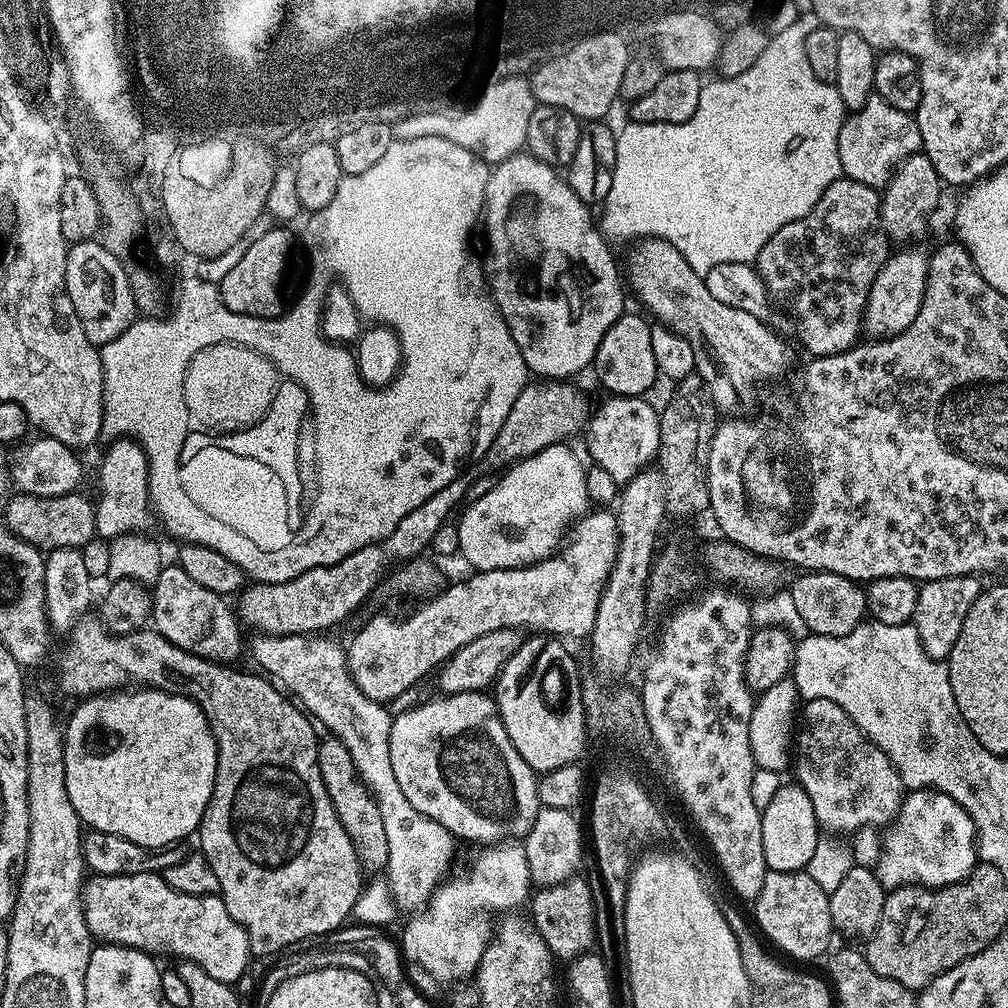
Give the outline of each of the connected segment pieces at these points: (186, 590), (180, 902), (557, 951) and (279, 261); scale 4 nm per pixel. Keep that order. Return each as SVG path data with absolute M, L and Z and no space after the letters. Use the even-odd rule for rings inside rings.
M172 562L172 565L161 567L160 573L158 574L158 578L156 579L156 583L151 585L150 595L152 598L152 611L150 613L150 624L153 629L157 632L161 632L164 637L170 641L174 646L178 646L182 650L186 650L190 654L194 654L195 656L200 656L204 660L214 660L217 662L232 662L236 655L240 652L240 628L236 625L236 620L238 622L237 613L234 611L233 605L232 608L227 604L229 602L223 595L218 593L214 593L213 590L206 589L205 586L202 586L201 583L194 582L192 578L186 574L185 570L180 568L179 563Z
M159 872L93 875L84 886L84 917L97 941L139 948L149 954L169 952L175 958L202 966L210 978L218 978L223 984L235 985L248 968L248 935L230 918L230 910L226 910L219 895L178 894L166 886Z
M583 875L571 876L560 884L550 884L541 887L540 892L533 891L530 896L532 904L532 920L536 933L546 942L553 957L571 962L578 956L583 956L597 943L596 917L598 909L592 901L592 888L583 880Z
M272 227L276 228L262 233L257 240L249 239L248 249L237 258L236 265L218 280L226 306L230 306L230 310L236 314L273 320L285 311L284 271L288 268L288 255L292 252L292 236L284 229L287 227Z

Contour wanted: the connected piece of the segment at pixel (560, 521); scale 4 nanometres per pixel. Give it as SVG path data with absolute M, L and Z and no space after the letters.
M561 442L554 446L546 446L546 450L542 450L538 454L528 456L525 460L518 460L515 464L511 465L497 479L494 487L490 490L490 494L482 494L482 498L471 501L467 506L459 513L460 520L456 524L458 530L458 542L460 543L459 555L465 556L473 565L471 566L475 571L485 572L486 570L498 570L499 568L525 568L531 564L538 563L539 560L545 560L547 556L553 555L561 547L562 541L565 539L566 533L569 531L570 525L579 520L581 516L585 515L589 511L590 501L586 494L586 478L584 473L586 471L585 465L580 465L580 460L574 453L568 449L567 443Z

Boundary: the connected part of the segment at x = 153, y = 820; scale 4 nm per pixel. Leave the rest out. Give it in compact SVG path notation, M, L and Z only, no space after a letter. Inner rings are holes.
M141 687L136 692L129 690L113 690L107 694L93 694L81 699L80 704L72 712L68 725L63 725L64 733L64 770L66 774L66 794L70 796L70 806L78 814L81 825L97 832L118 834L118 838L126 838L130 842L138 842L138 846L149 850L171 849L179 845L179 840L184 840L188 835L195 833L200 827L200 819L204 817L206 806L210 802L210 794L214 790L216 777L216 739L212 728L208 724L206 714L188 696L179 696L173 692L163 692L157 688Z

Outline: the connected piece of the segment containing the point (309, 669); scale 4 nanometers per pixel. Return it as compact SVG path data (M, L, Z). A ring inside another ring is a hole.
M256 634L252 640L252 656L261 673L271 677L285 693L291 694L307 715L317 717L329 733L350 750L350 758L354 758L358 774L378 802L382 823L386 825L386 842L390 845L386 879L392 887L392 897L401 909L416 910L427 901L449 871L448 863L452 860L457 841L442 825L426 818L406 802L406 794L402 794L402 786L398 786L398 778L394 778L394 766L390 766L393 713L388 713L381 701L366 698L366 694L358 690L348 669L345 645L335 644L330 637L328 634Z

